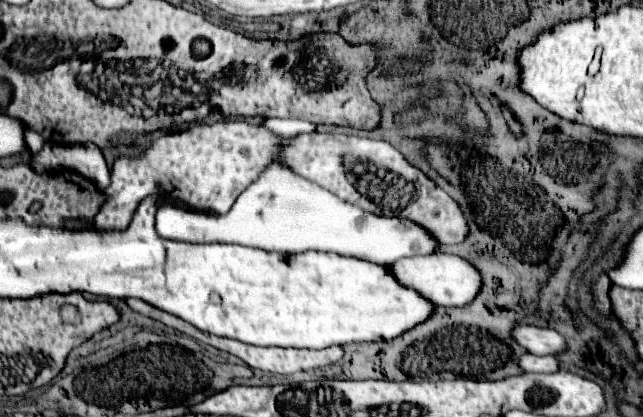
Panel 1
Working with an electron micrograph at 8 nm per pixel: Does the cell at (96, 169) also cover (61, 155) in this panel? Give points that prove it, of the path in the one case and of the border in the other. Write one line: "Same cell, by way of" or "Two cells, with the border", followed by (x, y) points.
Same cell, by way of (91, 164)

